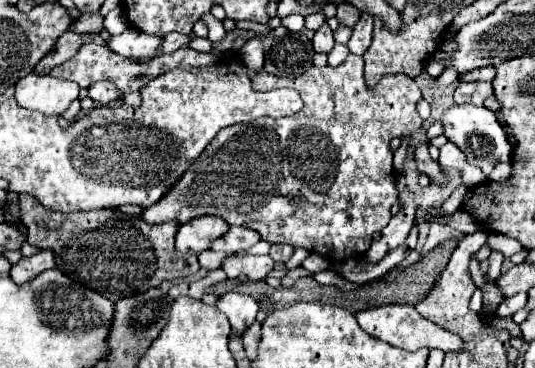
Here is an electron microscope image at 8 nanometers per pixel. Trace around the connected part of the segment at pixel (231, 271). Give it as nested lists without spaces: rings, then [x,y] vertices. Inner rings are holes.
[[[231,256],[225,260],[223,270],[227,278],[237,278],[245,274],[249,280],[265,280],[267,274],[273,270],[271,256]]]

